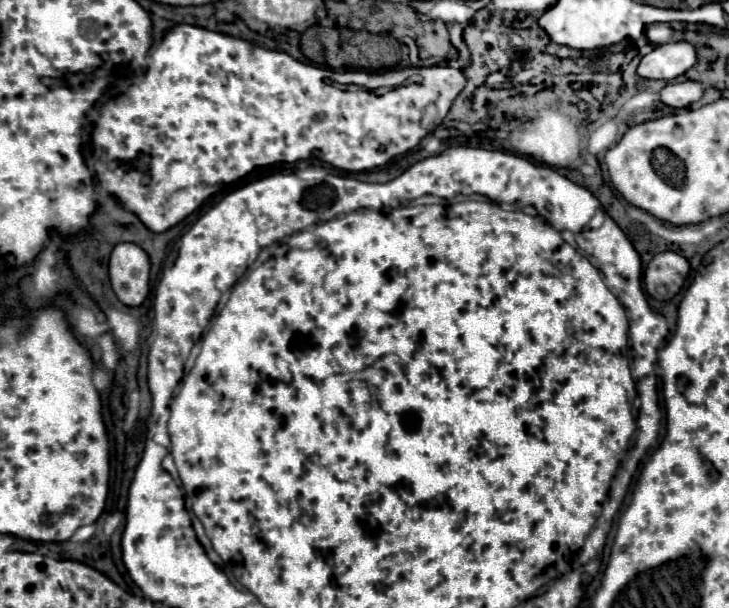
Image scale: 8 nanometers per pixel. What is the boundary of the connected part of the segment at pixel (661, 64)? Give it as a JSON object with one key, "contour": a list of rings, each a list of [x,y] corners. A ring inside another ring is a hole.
{"contour":[[[665,43],[641,59],[637,75],[643,79],[673,79],[689,71],[695,65],[695,59],[697,55],[691,43]]]}

